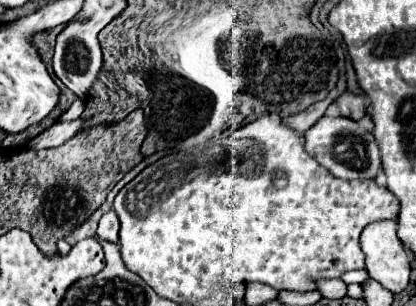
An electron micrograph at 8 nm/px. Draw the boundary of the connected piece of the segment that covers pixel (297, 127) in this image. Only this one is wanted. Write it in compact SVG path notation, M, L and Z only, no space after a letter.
M326 97L324 101L314 103L310 109L306 109L306 111L302 111L302 113L294 113L294 115L282 119L282 121L284 121L290 129L294 129L296 133L304 133L310 125L314 125L314 121L318 121L318 117L324 115L324 111L326 111L326 107L328 107L330 103L332 103L332 97Z

